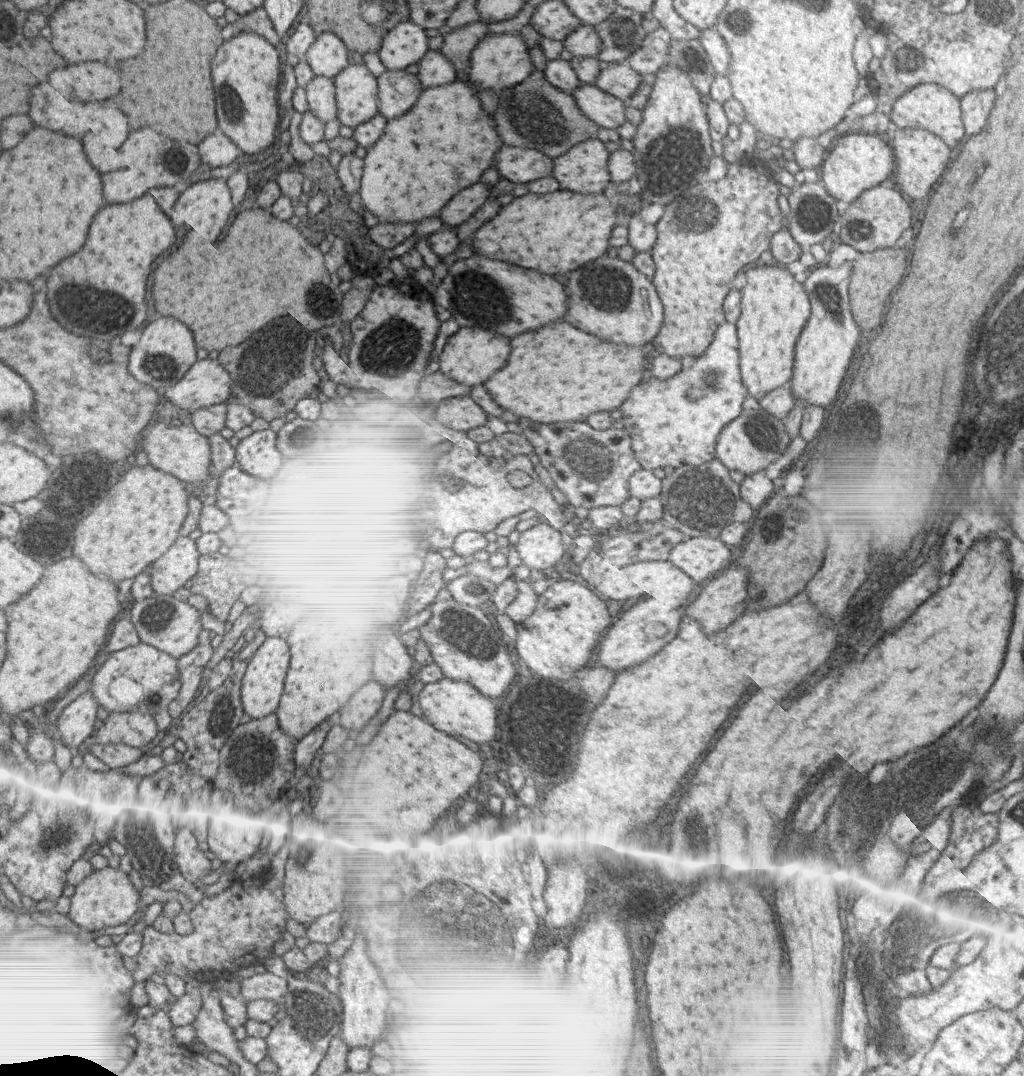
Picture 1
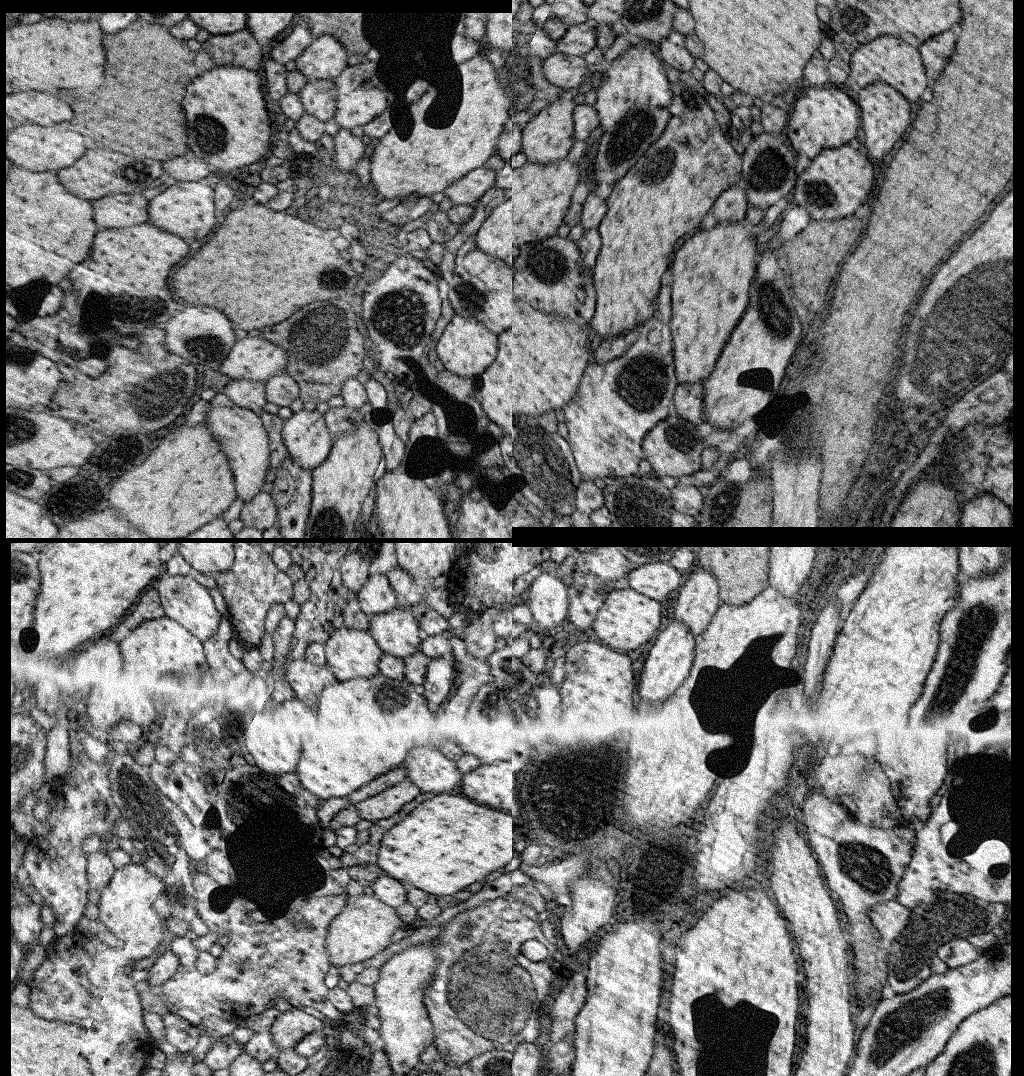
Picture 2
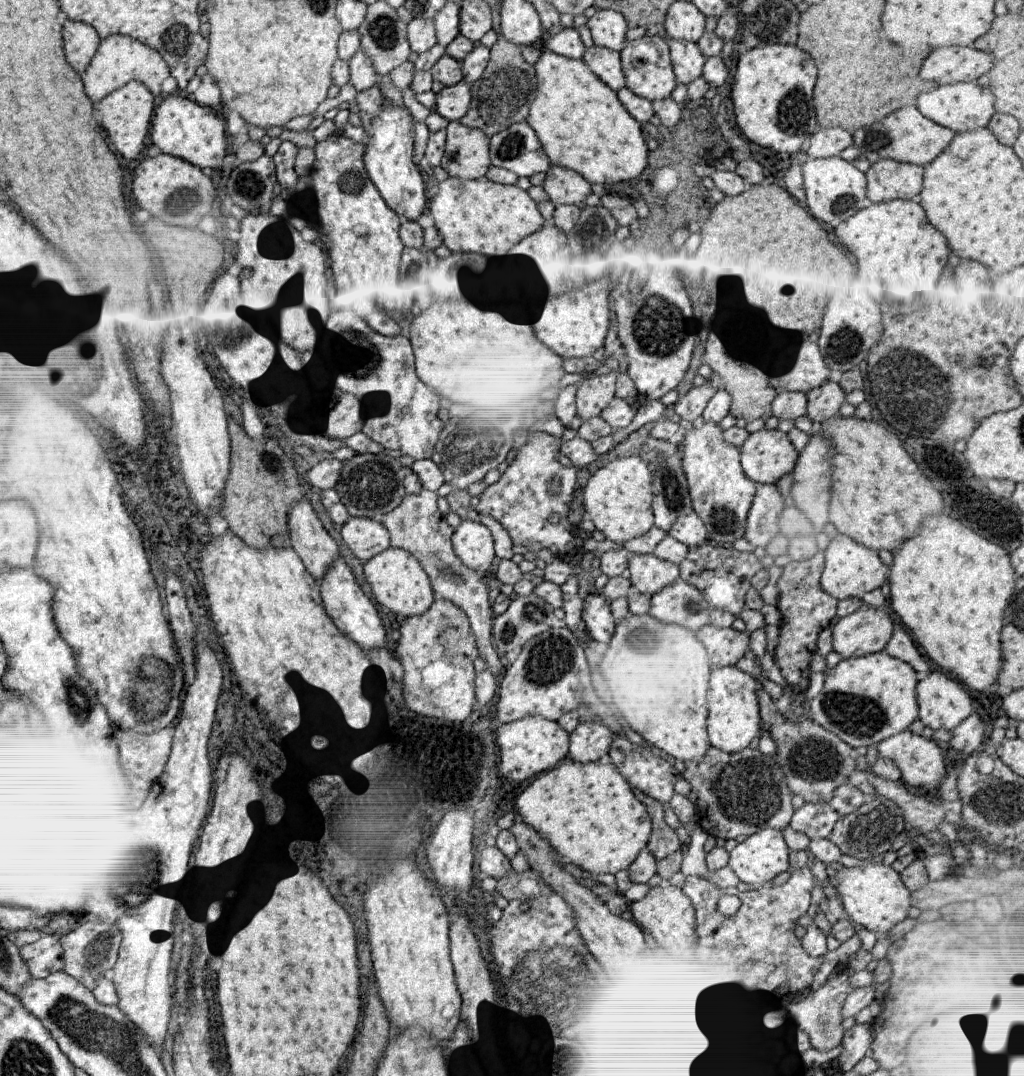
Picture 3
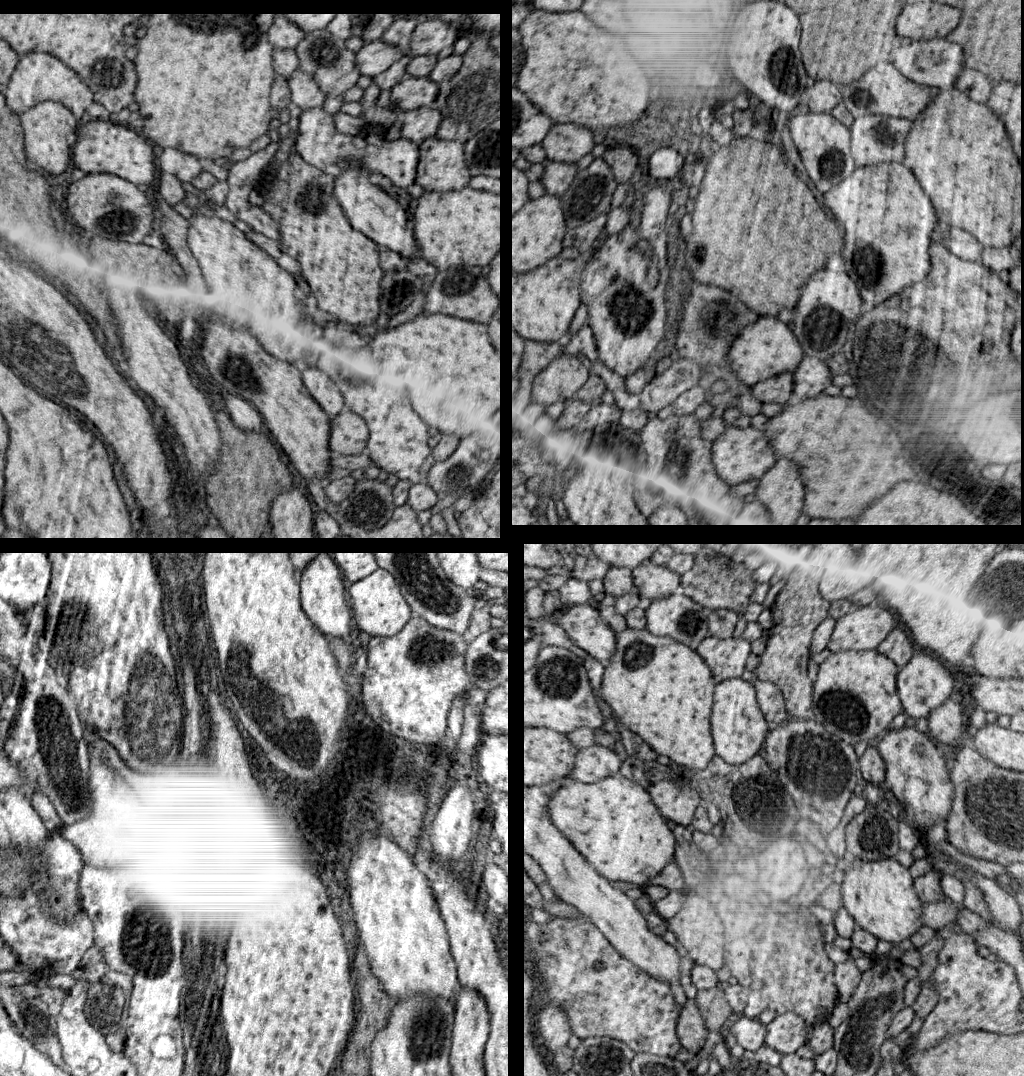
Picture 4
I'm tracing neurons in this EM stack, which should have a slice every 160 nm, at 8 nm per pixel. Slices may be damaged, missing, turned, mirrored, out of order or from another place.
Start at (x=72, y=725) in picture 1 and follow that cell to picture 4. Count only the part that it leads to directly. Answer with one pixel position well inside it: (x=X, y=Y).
(x=922, y=684)

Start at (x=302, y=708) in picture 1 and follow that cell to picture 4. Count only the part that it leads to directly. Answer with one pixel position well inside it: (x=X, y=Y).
(x=663, y=691)

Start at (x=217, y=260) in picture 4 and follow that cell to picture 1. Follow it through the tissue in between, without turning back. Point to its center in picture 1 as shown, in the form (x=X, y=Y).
(x=774, y=307)

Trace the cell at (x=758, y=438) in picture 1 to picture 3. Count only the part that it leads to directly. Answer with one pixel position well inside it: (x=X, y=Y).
(x=336, y=414)

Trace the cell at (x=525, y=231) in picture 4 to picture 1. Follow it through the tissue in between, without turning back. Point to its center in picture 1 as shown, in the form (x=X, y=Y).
(x=484, y=294)

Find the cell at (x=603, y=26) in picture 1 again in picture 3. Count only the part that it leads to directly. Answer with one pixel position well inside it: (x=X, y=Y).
(x=424, y=2)

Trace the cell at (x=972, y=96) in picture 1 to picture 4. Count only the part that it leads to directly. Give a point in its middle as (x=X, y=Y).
(x=2, y=61)

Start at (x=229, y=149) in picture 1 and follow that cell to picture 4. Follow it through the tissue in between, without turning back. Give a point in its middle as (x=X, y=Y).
(x=822, y=97)

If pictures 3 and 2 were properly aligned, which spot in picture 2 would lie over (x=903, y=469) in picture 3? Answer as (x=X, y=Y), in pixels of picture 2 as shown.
(x=163, y=459)

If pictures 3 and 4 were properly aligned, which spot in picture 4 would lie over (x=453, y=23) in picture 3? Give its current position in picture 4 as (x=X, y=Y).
(x=414, y=46)

